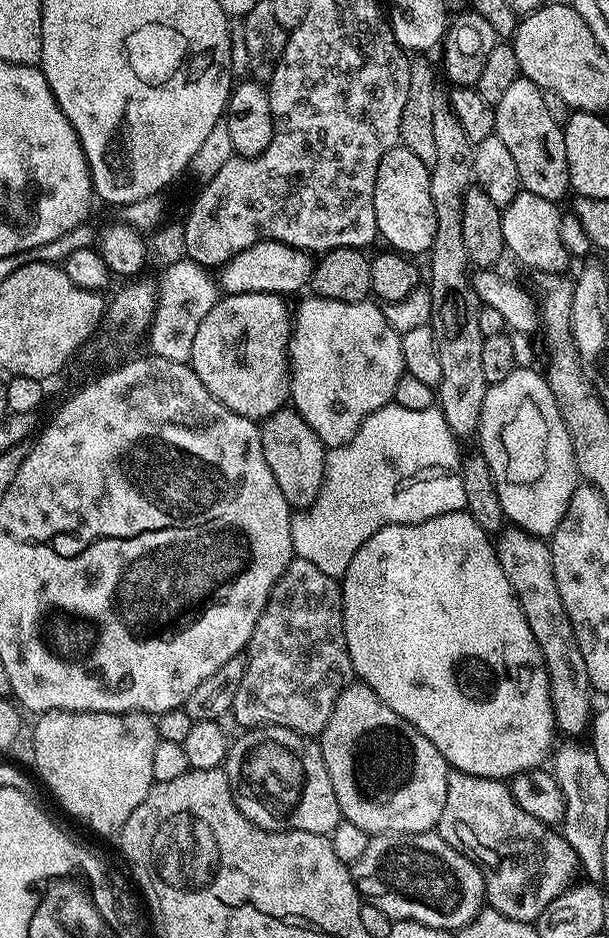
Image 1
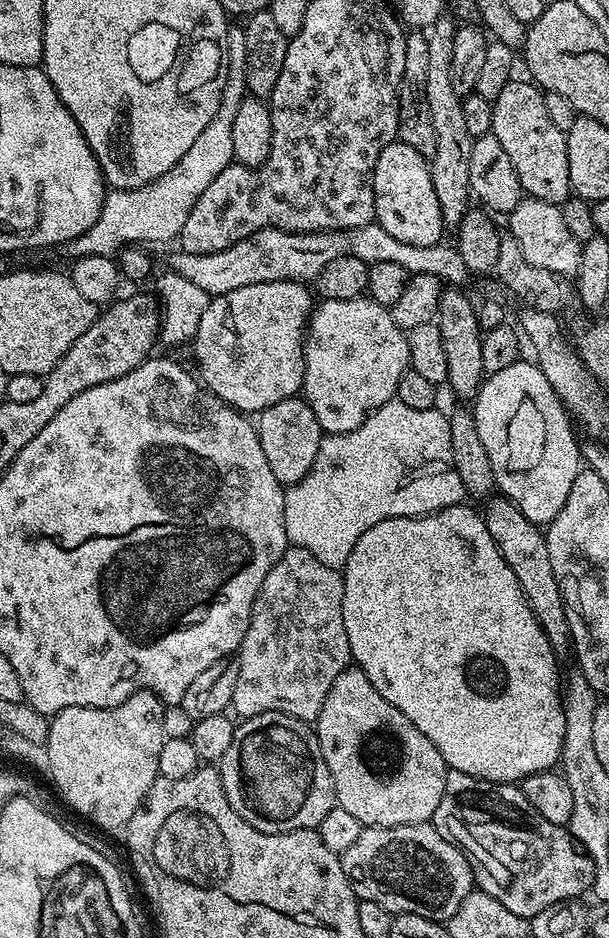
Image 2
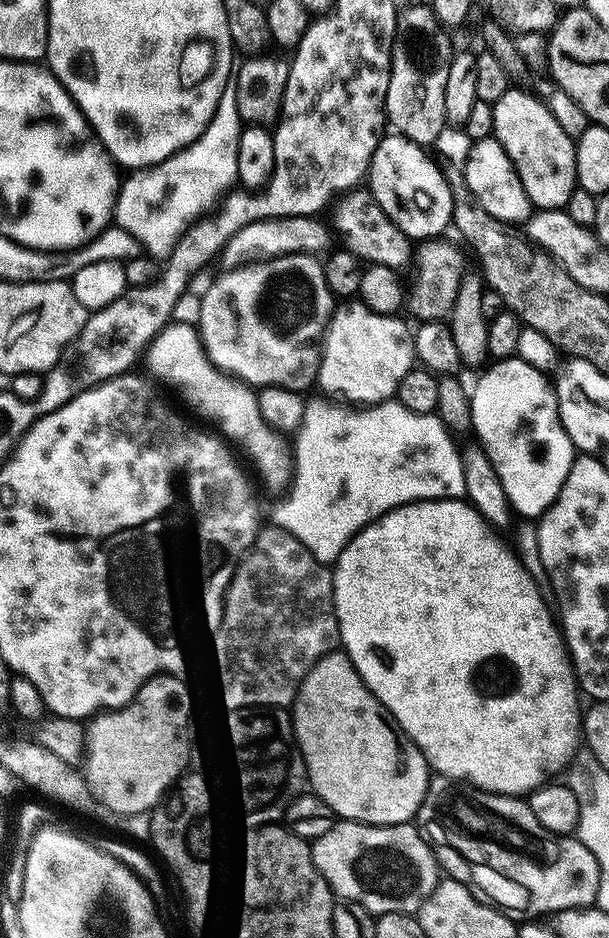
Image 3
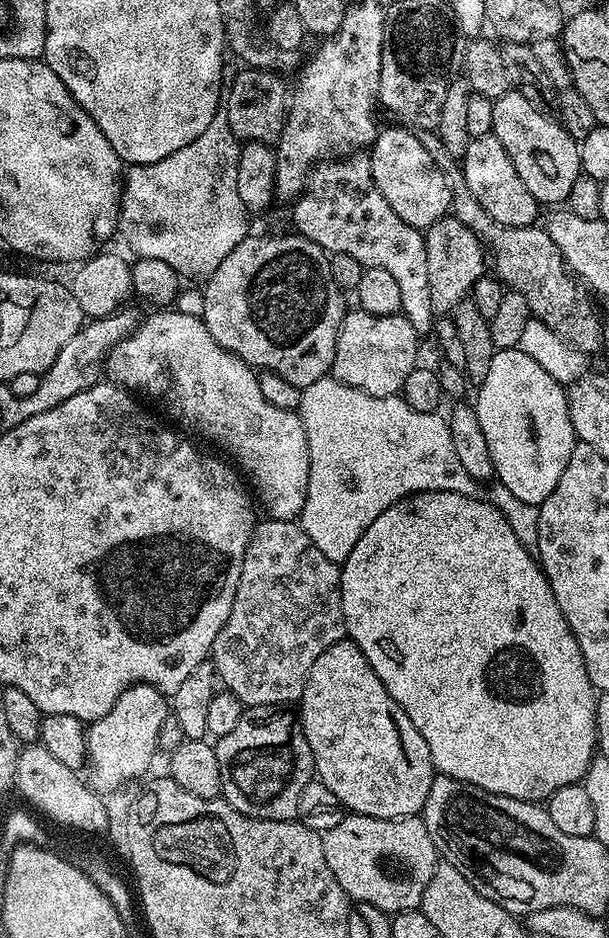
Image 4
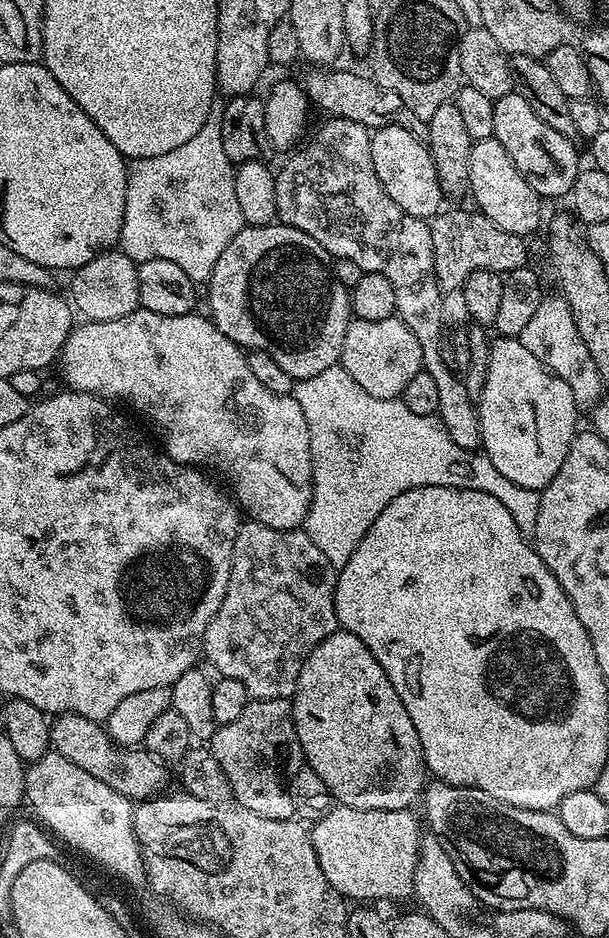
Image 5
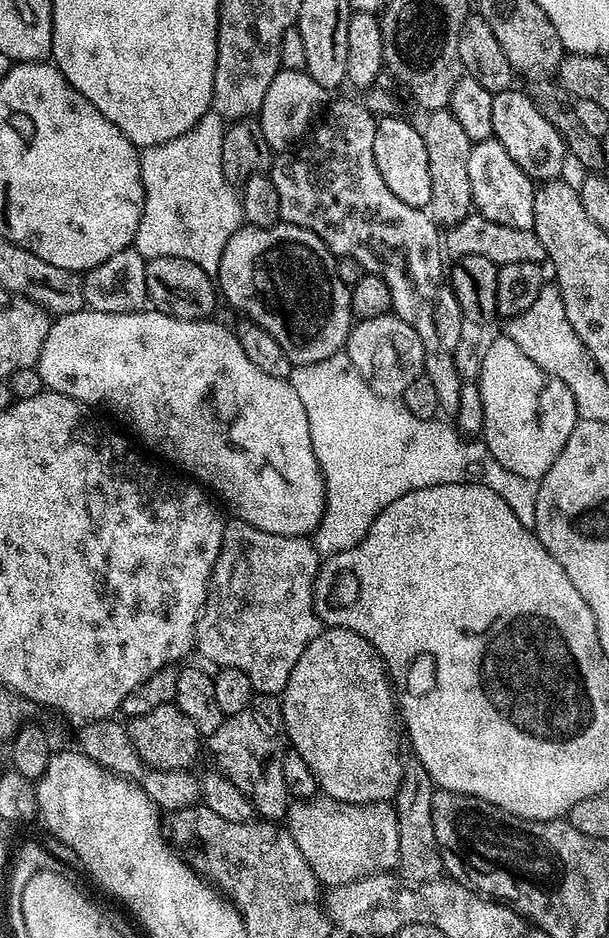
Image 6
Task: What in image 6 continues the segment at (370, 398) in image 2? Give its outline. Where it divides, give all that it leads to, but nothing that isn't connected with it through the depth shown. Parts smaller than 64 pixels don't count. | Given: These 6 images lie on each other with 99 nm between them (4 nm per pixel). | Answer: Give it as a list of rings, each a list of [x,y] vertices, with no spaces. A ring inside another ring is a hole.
[[[394,314],[356,320],[348,332],[346,354],[360,371],[360,377],[380,396],[403,397],[406,386],[410,386],[414,378],[424,375],[422,338]]]

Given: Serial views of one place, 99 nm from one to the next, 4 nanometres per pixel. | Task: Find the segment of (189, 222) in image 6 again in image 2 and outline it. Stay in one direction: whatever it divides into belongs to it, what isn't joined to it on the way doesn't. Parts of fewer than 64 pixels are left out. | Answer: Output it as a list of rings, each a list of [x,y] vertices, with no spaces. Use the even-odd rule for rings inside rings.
[[[229,27],[226,50],[228,73],[220,105],[214,118],[210,118],[210,126],[206,126],[206,130],[198,134],[194,146],[190,146],[190,150],[182,154],[180,161],[154,182],[141,188],[109,191],[98,214],[98,222],[94,222],[94,226],[90,226],[90,230],[86,230],[86,234],[82,234],[78,239],[59,245],[58,252],[71,257],[73,248],[77,257],[112,256],[122,242],[139,242],[149,246],[148,244],[164,244],[167,240],[175,241],[179,237],[182,226],[186,226],[186,218],[190,218],[190,210],[194,210],[194,202],[198,202],[198,198],[202,198],[206,191],[206,186],[210,186],[210,182],[214,182],[214,178],[218,178],[218,174],[222,174],[222,170],[226,170],[228,165],[233,163],[234,145],[230,126],[234,126],[234,114],[238,114],[238,106],[246,99],[246,42],[243,27]]]

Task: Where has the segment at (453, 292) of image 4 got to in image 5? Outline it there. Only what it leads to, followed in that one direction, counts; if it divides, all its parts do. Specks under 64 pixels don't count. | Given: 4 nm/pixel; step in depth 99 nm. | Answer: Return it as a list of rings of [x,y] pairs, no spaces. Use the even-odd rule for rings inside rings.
[[[456,206],[453,212],[447,210],[441,211],[439,215],[431,221],[432,241],[434,242],[434,270],[436,271],[436,281],[439,282],[441,289],[445,293],[463,289],[466,278],[470,278],[470,274],[474,274],[474,270],[490,270],[507,274],[516,268],[525,267],[529,263],[528,260],[528,243],[525,237],[518,234],[506,234],[506,230],[502,230],[498,226],[494,226],[494,222],[490,222],[490,218],[486,218],[478,210],[467,212],[466,209],[460,208],[464,206]]]

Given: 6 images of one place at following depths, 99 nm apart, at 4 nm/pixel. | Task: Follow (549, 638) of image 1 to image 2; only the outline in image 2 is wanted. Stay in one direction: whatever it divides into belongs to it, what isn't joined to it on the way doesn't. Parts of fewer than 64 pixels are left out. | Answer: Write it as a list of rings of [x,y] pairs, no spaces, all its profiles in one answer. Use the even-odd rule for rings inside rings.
[[[503,494],[493,495],[483,505],[482,515],[486,530],[490,530],[490,538],[494,538],[502,558],[506,558],[506,566],[514,570],[514,578],[518,578],[518,586],[522,586],[522,594],[526,594],[526,602],[530,610],[534,610],[534,618],[538,618],[546,638],[550,638],[557,657],[564,658],[567,652],[569,655],[572,635],[566,622],[562,594],[558,590],[558,578],[554,578],[554,570],[550,567],[550,550],[546,550],[541,525],[530,522],[530,518],[526,518],[526,514],[522,514],[522,510],[518,510],[518,506]]]

